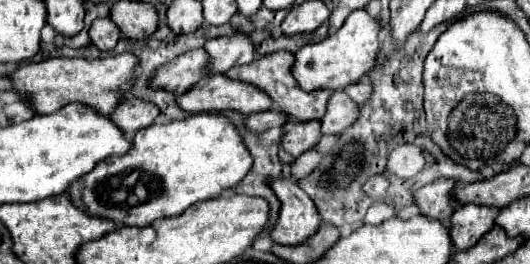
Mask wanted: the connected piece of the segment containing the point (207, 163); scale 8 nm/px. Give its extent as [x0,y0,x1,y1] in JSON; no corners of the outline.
[68,113,252,227]

